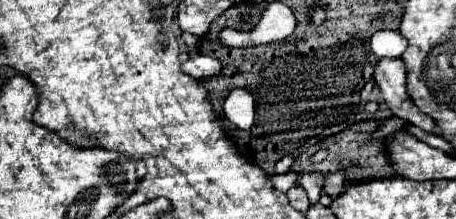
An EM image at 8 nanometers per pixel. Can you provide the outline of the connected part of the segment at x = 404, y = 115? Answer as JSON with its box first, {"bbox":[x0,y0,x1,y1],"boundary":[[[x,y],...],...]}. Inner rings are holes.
{"bbox":[374,58,436,132],"boundary":[[[382,58],[374,70],[374,80],[396,118],[402,118],[404,122],[410,122],[426,132],[434,132],[436,122],[418,110],[418,106],[414,106],[412,98],[408,96],[406,66],[400,58]]]}

